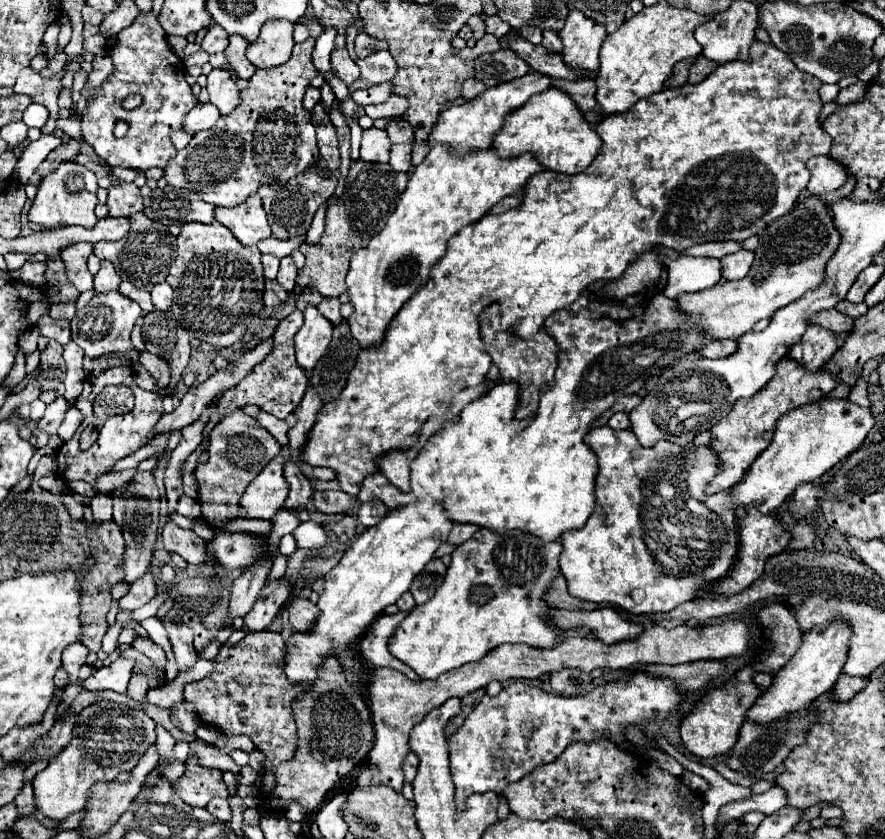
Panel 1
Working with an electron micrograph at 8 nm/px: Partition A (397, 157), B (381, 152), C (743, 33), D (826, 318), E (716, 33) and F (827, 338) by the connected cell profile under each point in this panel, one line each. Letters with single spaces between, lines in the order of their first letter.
A
B
C E
D
F

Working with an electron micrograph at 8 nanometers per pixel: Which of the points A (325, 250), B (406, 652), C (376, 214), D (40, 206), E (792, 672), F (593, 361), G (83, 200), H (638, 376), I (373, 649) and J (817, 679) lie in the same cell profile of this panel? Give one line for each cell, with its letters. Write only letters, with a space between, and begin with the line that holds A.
A C
B
D G
E J
F H
I

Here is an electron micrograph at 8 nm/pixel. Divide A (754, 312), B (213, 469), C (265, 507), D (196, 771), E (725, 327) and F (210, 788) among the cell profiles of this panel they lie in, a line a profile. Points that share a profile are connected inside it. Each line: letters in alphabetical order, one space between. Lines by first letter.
A E
B
C
D F

